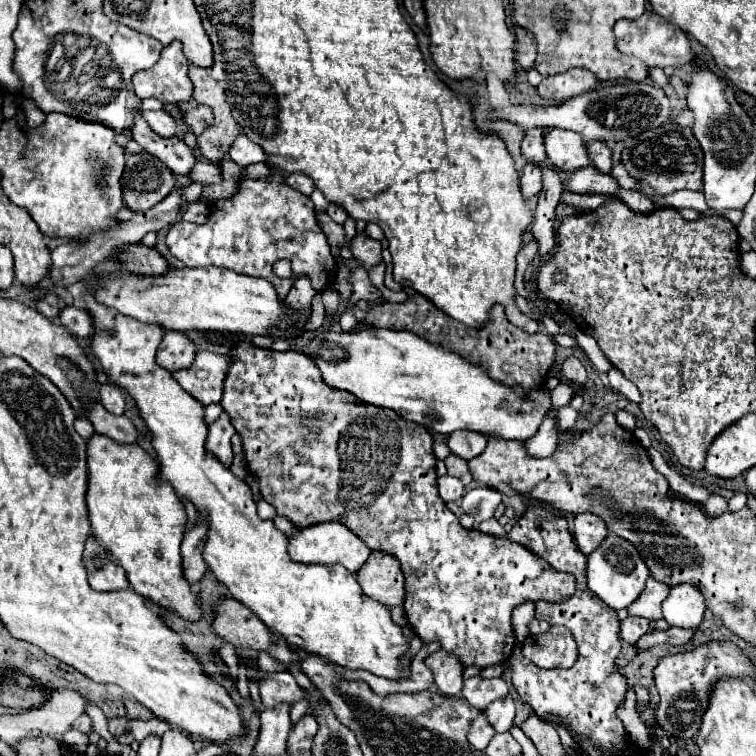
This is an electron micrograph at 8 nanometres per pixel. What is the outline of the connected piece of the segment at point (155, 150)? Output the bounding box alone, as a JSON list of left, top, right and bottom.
[131,114,195,174]

